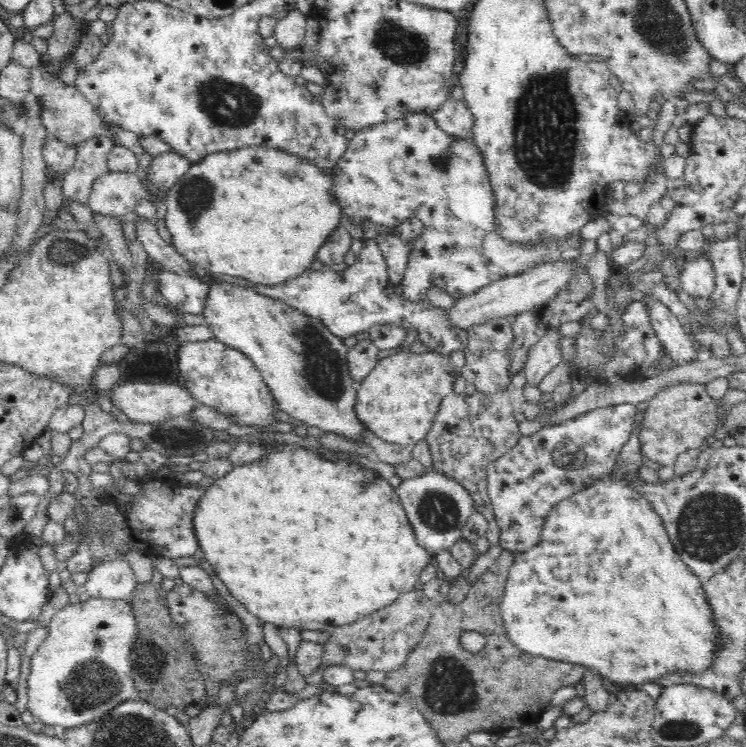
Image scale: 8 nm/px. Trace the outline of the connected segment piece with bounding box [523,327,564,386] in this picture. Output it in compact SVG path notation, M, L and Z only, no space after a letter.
M556 327L550 329L534 347L529 351L529 356L524 365L526 384L538 386L542 379L562 362L560 340L562 332Z

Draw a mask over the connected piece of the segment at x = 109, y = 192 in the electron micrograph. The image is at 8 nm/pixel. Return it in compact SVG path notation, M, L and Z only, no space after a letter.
M109 172L94 181L89 194L89 207L94 214L120 219L134 212L140 200L150 202L158 219L165 218L168 206L148 196L136 173Z

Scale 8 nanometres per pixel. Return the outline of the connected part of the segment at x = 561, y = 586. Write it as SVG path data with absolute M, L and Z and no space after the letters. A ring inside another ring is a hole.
M614 466L611 471L586 485L586 488L574 492L570 498L557 502L542 523L542 528L539 530L539 541L529 549L520 551L513 558L497 608L507 640L519 652L534 657L582 665L587 669L596 669L602 674L602 677L623 685L642 685L654 682L658 678L664 678L664 675L670 674L672 671L703 671L711 663L717 632L715 632L715 626L711 620L711 607L708 605L708 599L700 585L699 577L690 570L674 548L674 543L664 526L662 515L658 514L658 511L654 511L652 503L634 485L636 480L640 480L638 470L640 468L618 474L618 468Z

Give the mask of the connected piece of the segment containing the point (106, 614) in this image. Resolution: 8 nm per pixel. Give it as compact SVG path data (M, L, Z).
M89 597L80 603L67 604L54 614L48 624L44 642L32 655L28 678L28 711L34 717L62 731L96 721L120 702L126 702L137 695L136 687L129 676L129 659L135 636L135 620L129 600L102 600Z

